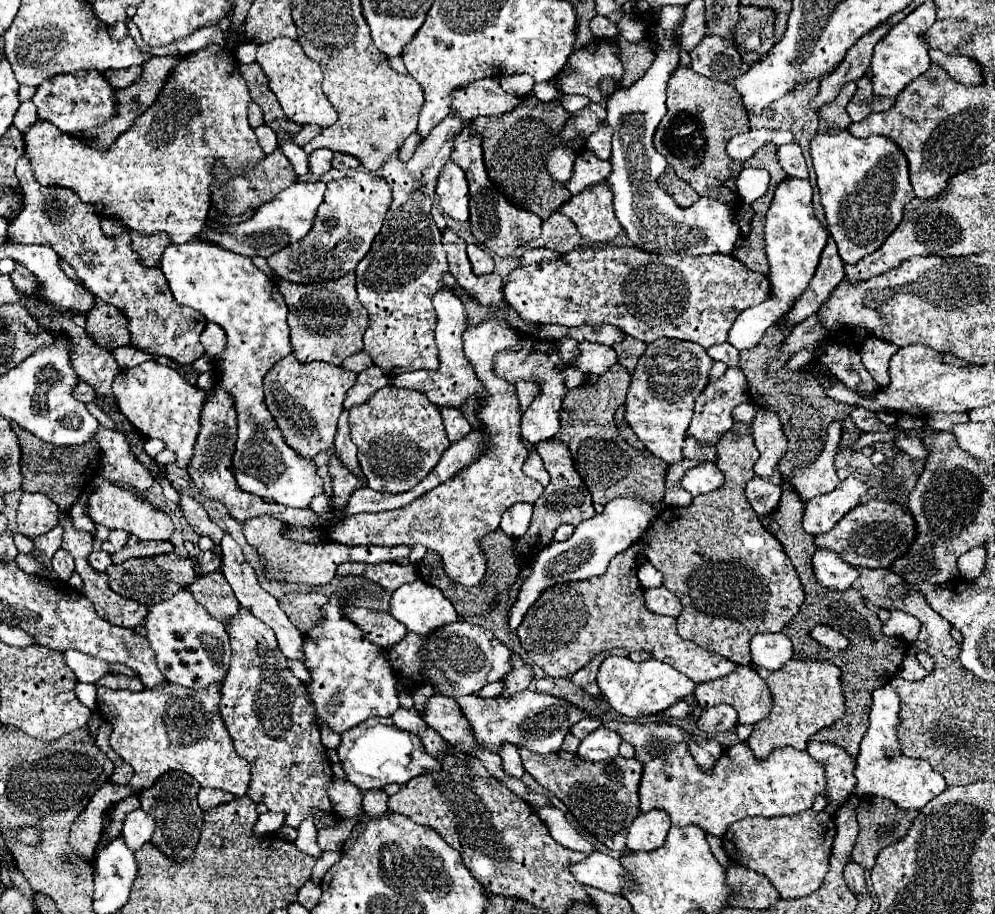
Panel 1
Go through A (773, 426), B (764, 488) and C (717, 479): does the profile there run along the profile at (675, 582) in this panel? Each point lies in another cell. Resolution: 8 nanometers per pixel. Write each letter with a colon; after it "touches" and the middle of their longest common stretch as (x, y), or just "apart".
A: touches (758, 454)
B: touches (747, 498)
C: touches (718, 487)

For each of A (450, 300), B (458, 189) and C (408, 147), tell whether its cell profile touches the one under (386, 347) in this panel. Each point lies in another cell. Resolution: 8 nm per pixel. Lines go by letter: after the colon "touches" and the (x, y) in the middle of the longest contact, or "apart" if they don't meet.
A: touches (434, 338)
B: touches (439, 175)
C: touches (410, 157)

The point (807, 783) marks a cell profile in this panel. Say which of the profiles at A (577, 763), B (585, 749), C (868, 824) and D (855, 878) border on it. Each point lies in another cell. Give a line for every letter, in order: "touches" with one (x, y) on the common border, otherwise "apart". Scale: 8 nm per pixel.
A: touches (639, 783)
B: touches (614, 731)
C: apart
D: apart

